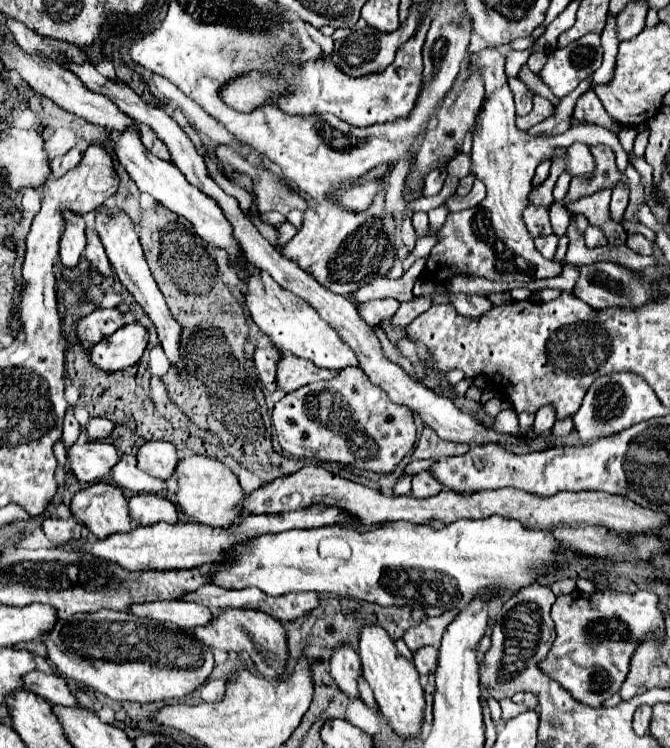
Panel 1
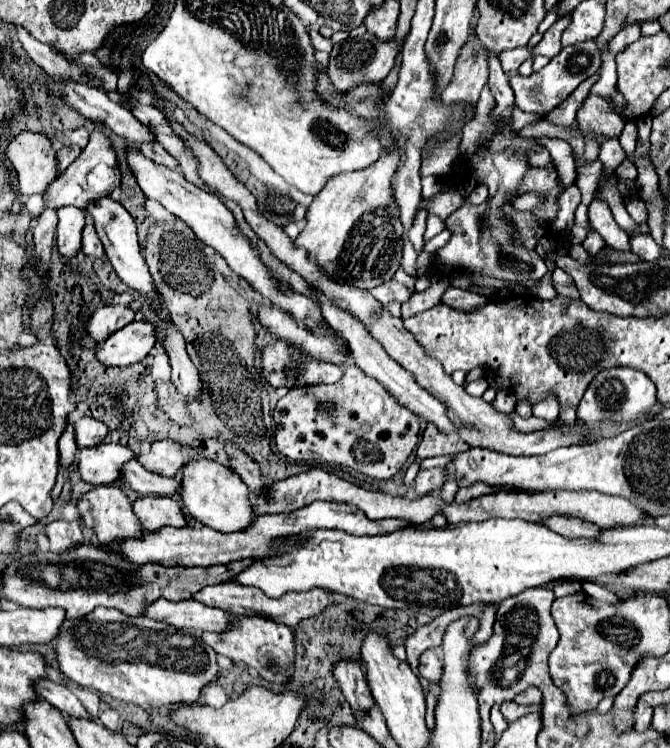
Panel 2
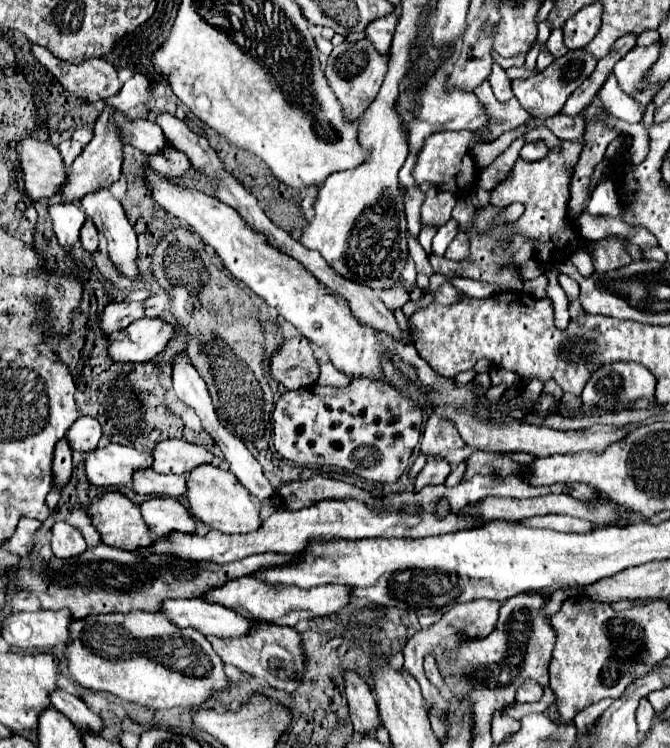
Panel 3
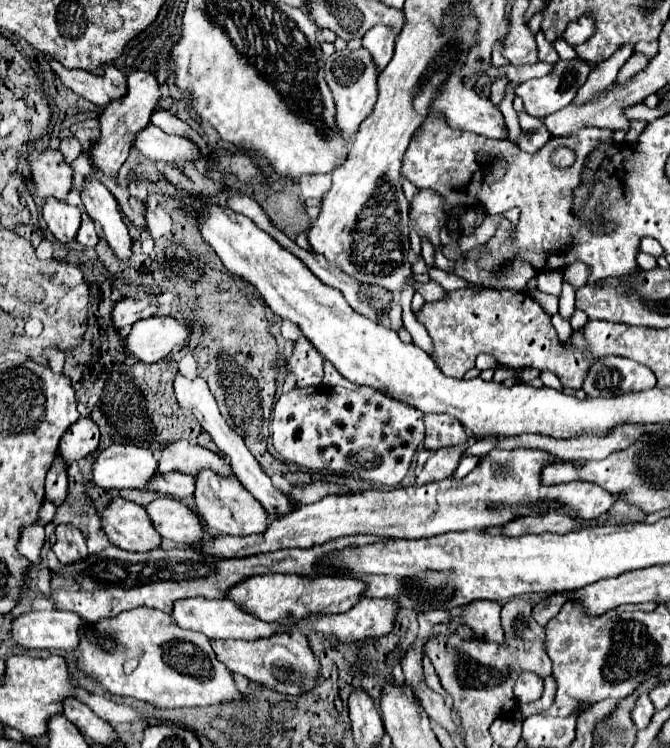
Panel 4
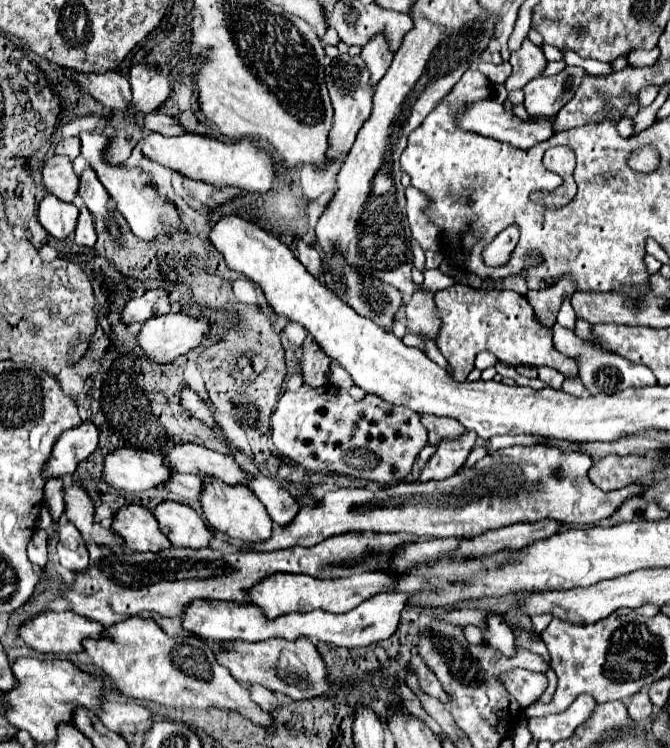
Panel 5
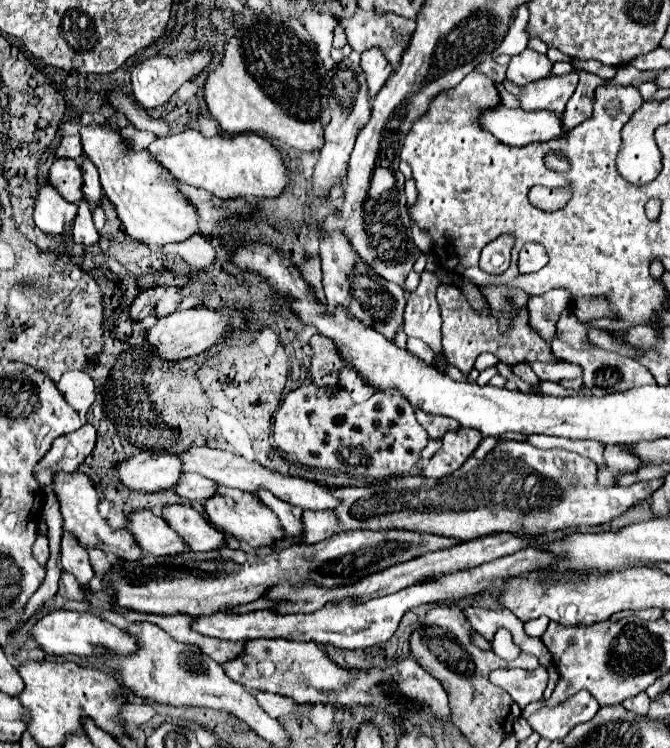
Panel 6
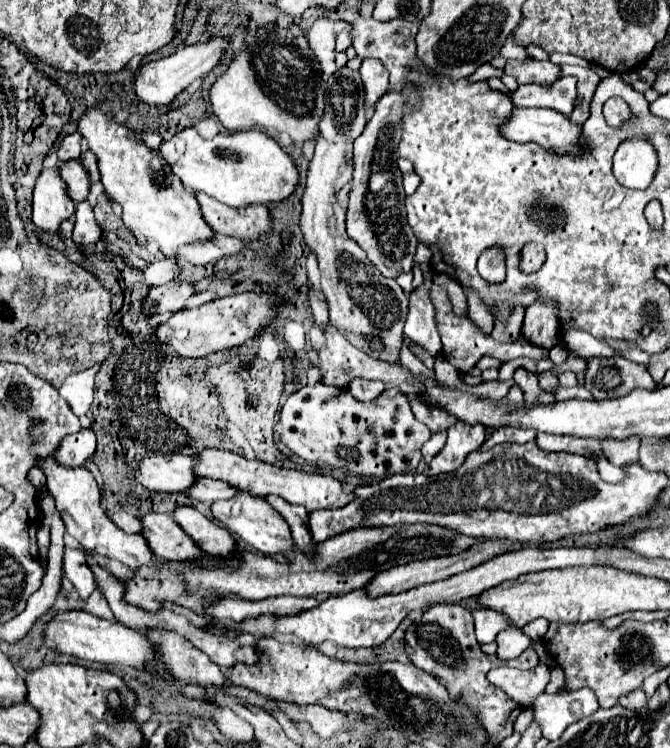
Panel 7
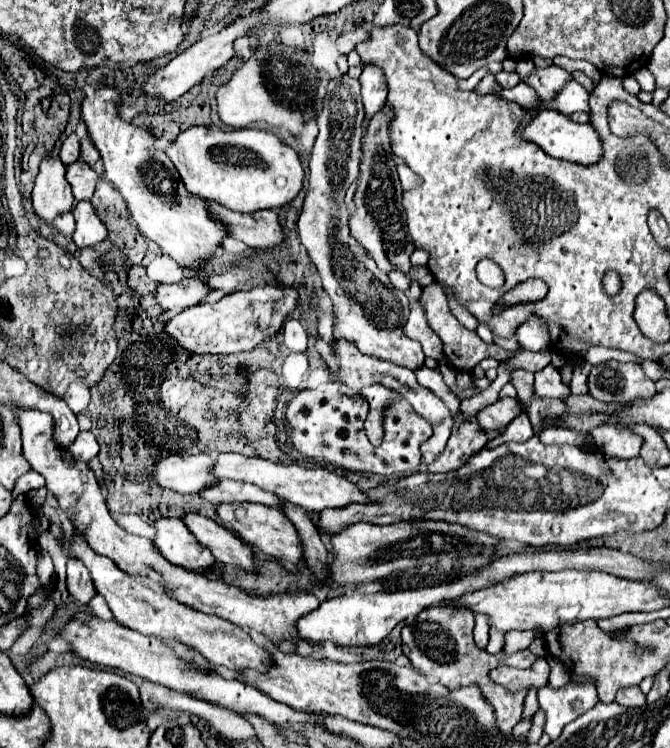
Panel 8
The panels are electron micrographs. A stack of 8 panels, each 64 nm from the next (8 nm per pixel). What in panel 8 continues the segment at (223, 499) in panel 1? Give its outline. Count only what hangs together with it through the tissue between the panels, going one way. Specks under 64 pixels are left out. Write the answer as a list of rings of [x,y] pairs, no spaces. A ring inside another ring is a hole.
[[[234,502],[234,504],[218,504],[216,514],[222,520],[222,524],[234,530],[246,544],[260,548],[264,554],[276,560],[290,560],[292,564],[302,562],[302,548],[296,530],[292,528],[292,522],[288,522],[278,508],[270,508],[254,502],[242,502],[242,504]]]

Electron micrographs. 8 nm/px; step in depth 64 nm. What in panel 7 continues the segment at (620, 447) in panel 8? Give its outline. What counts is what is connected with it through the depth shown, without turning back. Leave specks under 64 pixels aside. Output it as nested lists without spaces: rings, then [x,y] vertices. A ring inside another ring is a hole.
[[[604,440],[604,456],[620,468],[638,462],[638,440]]]

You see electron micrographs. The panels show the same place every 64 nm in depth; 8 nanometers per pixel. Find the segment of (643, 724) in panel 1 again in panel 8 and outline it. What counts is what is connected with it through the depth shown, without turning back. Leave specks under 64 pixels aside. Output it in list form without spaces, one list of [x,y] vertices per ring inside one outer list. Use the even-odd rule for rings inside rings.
[[[638,686],[622,688],[622,690],[616,694],[616,702],[622,704],[622,706],[628,706],[628,708],[644,706],[644,704],[646,704],[646,694],[644,694]]]

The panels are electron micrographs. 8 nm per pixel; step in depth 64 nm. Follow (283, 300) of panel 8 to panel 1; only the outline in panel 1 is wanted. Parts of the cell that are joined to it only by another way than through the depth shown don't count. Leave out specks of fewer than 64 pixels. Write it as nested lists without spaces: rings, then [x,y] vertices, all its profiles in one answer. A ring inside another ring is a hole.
[[[126,324],[92,346],[88,356],[96,368],[104,372],[116,372],[136,364],[142,358],[146,344],[146,330],[140,324]]]

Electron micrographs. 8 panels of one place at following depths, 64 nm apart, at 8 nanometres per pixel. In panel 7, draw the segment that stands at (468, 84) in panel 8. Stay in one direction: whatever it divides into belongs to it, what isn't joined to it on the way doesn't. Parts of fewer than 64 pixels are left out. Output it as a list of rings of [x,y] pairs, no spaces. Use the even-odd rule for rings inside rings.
[[[482,64],[482,66],[470,76],[470,80],[486,80],[486,78],[492,78],[492,76],[500,78],[502,74],[504,74],[502,68],[494,68],[492,64]]]

